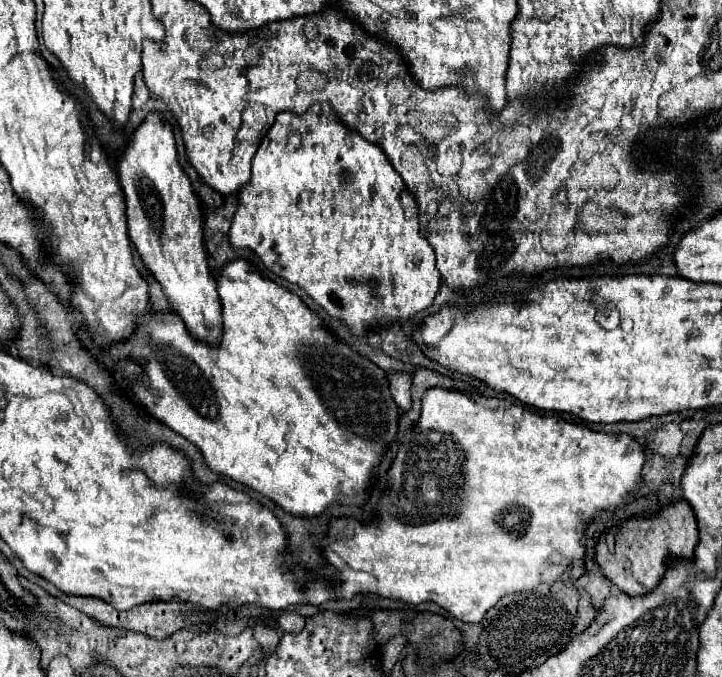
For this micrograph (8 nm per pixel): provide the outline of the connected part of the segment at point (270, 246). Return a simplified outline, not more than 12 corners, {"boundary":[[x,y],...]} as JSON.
{"boundary":[[279,114],[229,230],[357,338],[439,292],[383,150]]}

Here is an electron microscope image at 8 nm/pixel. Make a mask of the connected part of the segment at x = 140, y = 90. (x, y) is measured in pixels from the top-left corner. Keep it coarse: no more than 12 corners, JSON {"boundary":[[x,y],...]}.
{"boundary":[[141,72],[133,92],[133,108],[141,108],[149,100],[149,90]]}

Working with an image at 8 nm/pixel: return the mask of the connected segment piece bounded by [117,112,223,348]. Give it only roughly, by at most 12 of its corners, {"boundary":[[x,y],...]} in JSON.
{"boundary":[[155,112],[117,168],[127,230],[191,336],[223,322],[201,204]]}

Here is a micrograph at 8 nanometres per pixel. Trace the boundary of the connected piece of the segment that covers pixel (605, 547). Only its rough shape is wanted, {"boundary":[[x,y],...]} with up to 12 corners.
{"boundary":[[677,500],[601,534],[595,560],[627,596],[693,560],[695,514]]}

